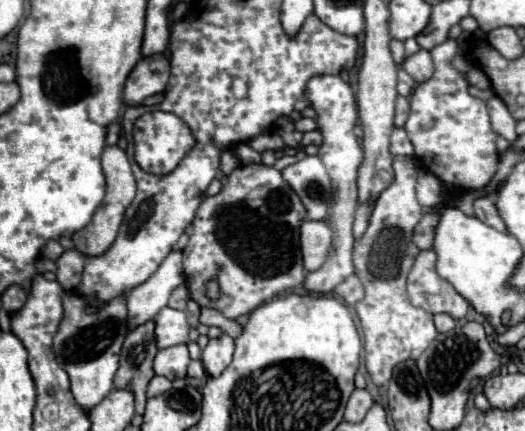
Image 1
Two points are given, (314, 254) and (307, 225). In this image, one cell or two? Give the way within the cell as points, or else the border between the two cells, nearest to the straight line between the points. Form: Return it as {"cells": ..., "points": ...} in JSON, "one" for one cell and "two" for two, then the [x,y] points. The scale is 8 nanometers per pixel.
{"cells":"one","points":[[309,240]]}

